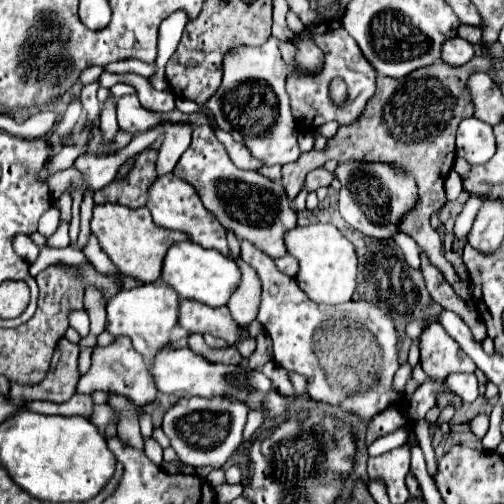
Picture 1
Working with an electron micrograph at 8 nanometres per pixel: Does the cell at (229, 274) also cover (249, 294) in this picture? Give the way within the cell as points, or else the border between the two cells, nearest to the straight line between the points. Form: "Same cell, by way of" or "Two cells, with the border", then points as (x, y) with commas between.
Two cells, with the border (227, 305), (231, 296), (239, 289), (242, 276), (241, 269), (235, 260)

